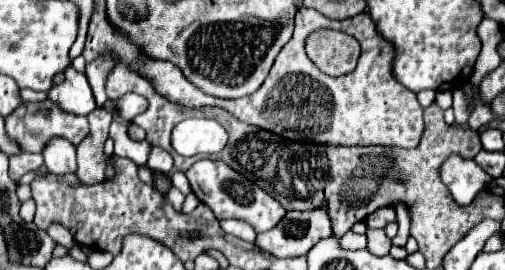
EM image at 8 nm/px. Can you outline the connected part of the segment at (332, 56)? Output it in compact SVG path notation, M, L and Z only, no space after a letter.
M317 31L307 39L309 59L327 75L337 77L351 73L357 65L361 47L359 41L341 31Z

